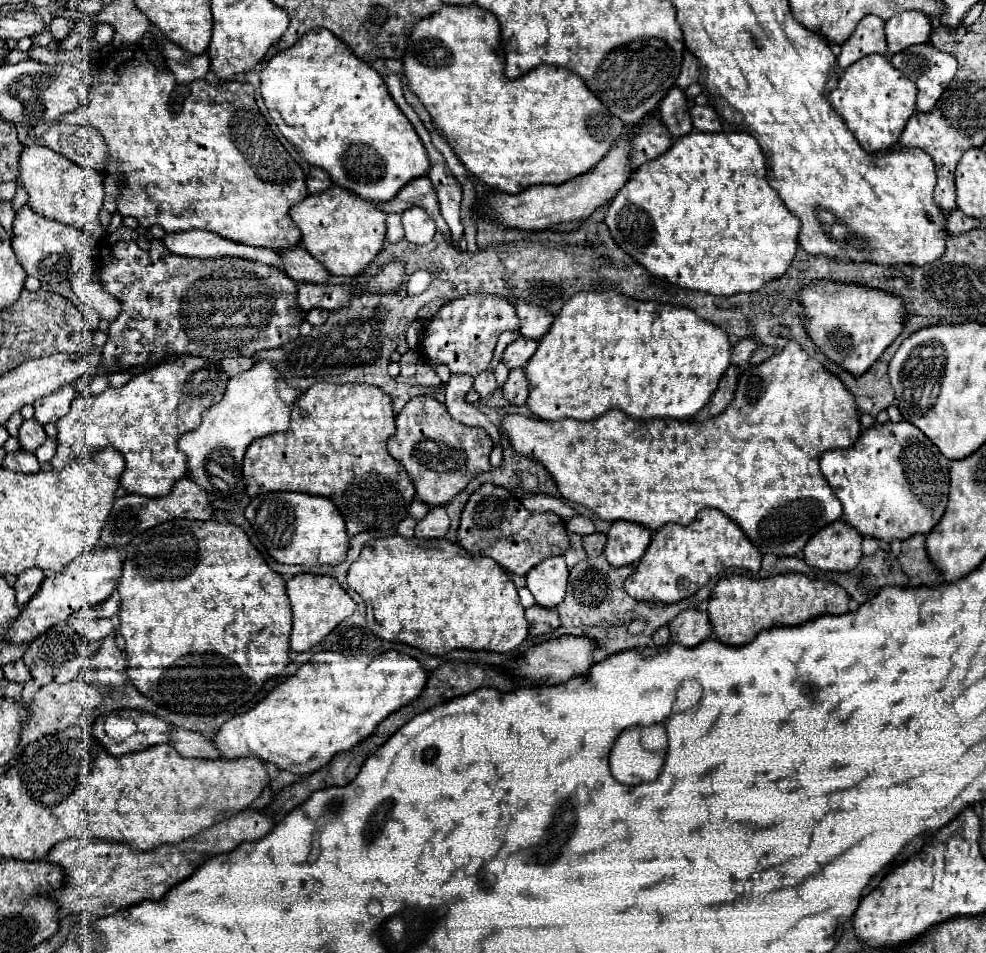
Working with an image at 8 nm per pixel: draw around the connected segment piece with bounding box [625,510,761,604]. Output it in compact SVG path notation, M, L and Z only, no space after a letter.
M701 510L689 526L665 524L653 534L653 540L639 566L629 576L629 580L625 580L625 590L639 602L675 604L693 596L713 576L731 566L759 572L761 552L721 510Z

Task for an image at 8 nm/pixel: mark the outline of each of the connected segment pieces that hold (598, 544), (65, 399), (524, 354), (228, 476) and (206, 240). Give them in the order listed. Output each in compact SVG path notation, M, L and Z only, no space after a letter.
M595 532L595 534L589 534L589 536L583 536L583 546L585 546L589 558L593 558L593 556L601 556L605 544L607 544L607 536L601 534L601 532Z
M67 384L65 388L59 388L57 392L51 392L49 396L43 396L41 400L35 400L35 420L41 424L57 422L69 412L69 404L75 398L75 388Z
M521 336L519 340L511 342L511 344L505 348L501 362L503 362L509 370L513 370L513 368L523 368L523 366L529 362L529 358L535 354L535 350L537 350L537 342Z
M259 360L251 370L229 380L223 400L203 412L203 422L197 430L179 438L179 450L189 458L189 478L195 484L205 480L203 488L215 506L217 520L223 522L225 510L245 496L241 462L247 446L257 438L289 430L291 406L299 396L301 390L281 380L275 364L269 364L269 360Z
M189 230L189 232L177 232L177 234L165 234L163 244L171 254L177 256L189 256L189 258L245 258L255 260L273 268L281 270L281 258L271 248L253 248L229 242L225 238L219 238L215 232L205 230Z

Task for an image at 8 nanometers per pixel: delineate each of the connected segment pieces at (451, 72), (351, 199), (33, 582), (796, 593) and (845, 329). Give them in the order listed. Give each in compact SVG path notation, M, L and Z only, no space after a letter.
M443 4L439 14L421 20L413 28L407 42L407 52L403 56L403 74L409 80L409 88L427 108L453 152L473 176L507 194L519 194L535 184L563 184L591 170L607 156L625 124L613 116L597 100L597 96L593 96L593 92L589 92L585 82L575 72L561 66L539 66L517 80L509 80L503 74L505 58L499 36L499 20L491 12L477 8L477 4Z
M331 186L325 192L309 194L289 210L291 220L301 230L301 246L311 252L333 276L359 276L375 260L385 244L385 218L373 202L361 200L355 192Z
M29 568L17 576L15 592L17 592L17 604L21 608L35 596L35 592L41 588L43 580L45 580L45 574L39 568Z
M799 572L777 574L761 580L741 574L725 576L713 588L707 608L716 638L731 646L749 644L761 630L771 626L795 626L823 614L845 614L847 610L849 594L839 584L809 580Z
M815 282L801 290L801 304L807 332L817 348L829 360L857 376L861 376L903 330L903 300L859 284Z

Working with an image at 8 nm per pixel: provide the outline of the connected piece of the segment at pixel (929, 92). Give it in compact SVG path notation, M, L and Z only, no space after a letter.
M931 44L911 46L895 54L891 64L917 84L917 112L931 112L957 72L957 60Z

